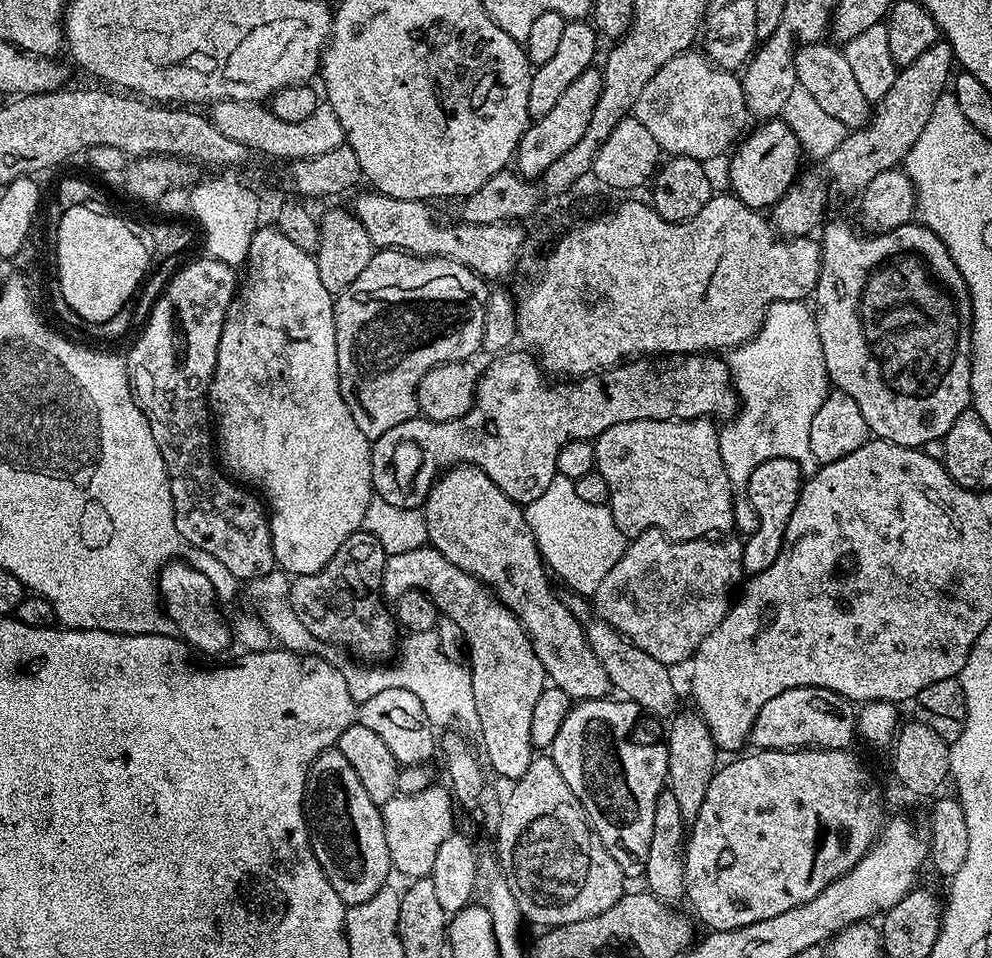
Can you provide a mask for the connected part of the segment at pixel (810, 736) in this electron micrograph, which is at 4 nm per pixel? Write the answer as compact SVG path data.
M800 685L770 698L754 718L750 744L756 750L799 750L839 748L848 750L856 740L857 713L853 703L825 687Z

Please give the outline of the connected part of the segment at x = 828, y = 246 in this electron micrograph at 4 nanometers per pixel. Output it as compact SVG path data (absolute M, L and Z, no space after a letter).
M829 219L823 225L820 242L820 277L816 283L814 293L814 315L818 326L818 338L822 342L822 354L826 362L829 381L839 391L850 394L854 402L858 402L858 410L862 410L862 418L866 418L869 433L873 437L888 440L891 444L906 446L907 448L923 449L924 444L943 441L944 435L954 426L954 418L962 414L972 403L972 299L968 296L968 287L958 270L954 266L954 258L946 250L929 228L919 222L909 222L890 229L889 232L875 234L861 234L852 228L847 228L840 220Z

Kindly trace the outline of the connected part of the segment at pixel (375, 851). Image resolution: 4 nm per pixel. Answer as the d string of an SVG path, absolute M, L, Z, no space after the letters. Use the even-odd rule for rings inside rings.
M339 747L328 748L308 767L308 777L304 787L304 814L308 821L308 837L312 843L314 854L330 882L334 886L334 894L342 898L346 906L361 904L378 890L382 890L389 883L388 875L393 875L390 846L386 846L386 830L384 829L384 813L381 805L366 794L358 774L354 774L354 766L342 758Z

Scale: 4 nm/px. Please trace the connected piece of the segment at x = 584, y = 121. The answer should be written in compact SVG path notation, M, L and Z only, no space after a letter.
M595 67L578 74L578 78L570 82L566 94L558 98L554 110L550 110L550 114L533 119L529 123L528 129L524 131L524 136L516 148L515 171L525 178L543 177L546 169L554 166L554 162L558 162L558 158L562 158L562 154L566 154L582 138L582 134L586 134L586 126L590 126L590 118L594 114L598 96L603 88L603 75Z

